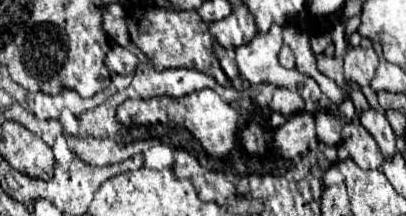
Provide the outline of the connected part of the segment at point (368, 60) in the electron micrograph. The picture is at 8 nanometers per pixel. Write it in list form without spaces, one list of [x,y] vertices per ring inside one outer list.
[[[348,47],[344,55],[344,77],[348,83],[356,83],[360,87],[370,85],[374,71],[378,67],[378,55],[374,49],[364,47]]]

